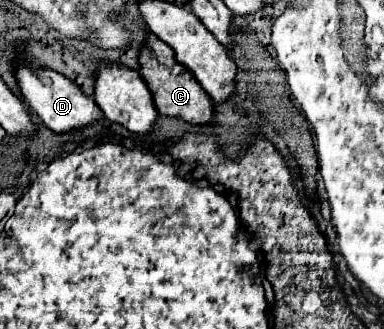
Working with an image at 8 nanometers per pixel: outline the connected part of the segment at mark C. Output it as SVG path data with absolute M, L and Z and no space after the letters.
M153 33L149 35L149 41L141 49L139 63L141 63L141 75L147 81L161 115L179 117L191 125L209 125L213 121L213 113L215 113L213 99L205 93L199 81L175 59L173 49L167 47L163 41L159 41L157 35Z

